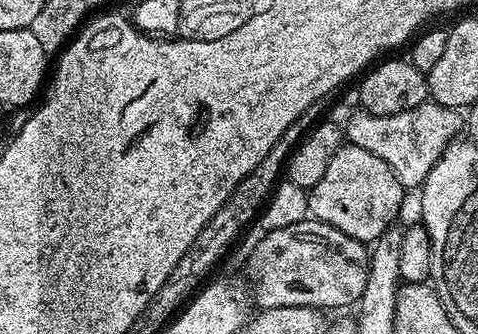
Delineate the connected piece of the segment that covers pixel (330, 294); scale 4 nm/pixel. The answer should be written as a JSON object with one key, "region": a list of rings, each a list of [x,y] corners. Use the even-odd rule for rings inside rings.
{"region":[[[311,216],[302,219],[300,223],[269,230],[261,235],[256,247],[248,254],[248,278],[252,281],[250,294],[260,310],[287,306],[314,306],[325,312],[331,312],[335,306],[355,307],[359,303],[368,279],[370,250],[365,243],[354,240],[354,236],[346,236],[346,232],[338,232],[338,228]]]}

